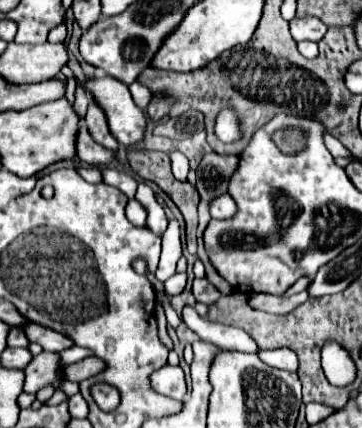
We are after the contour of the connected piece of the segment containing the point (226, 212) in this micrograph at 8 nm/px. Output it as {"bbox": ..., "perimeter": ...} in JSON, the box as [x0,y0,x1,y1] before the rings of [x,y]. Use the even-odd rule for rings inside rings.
{"bbox":[211,195,237,219],"perimeter":[[[219,195],[215,203],[211,203],[211,217],[213,219],[231,219],[237,213],[237,205],[231,195]]]}

